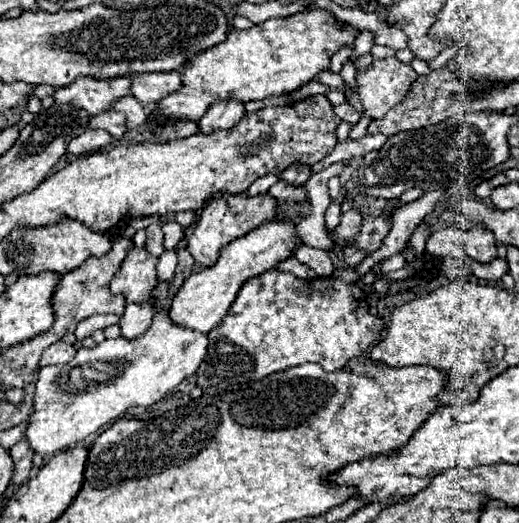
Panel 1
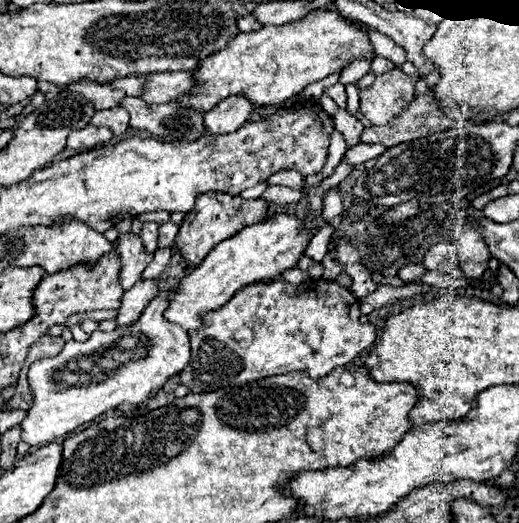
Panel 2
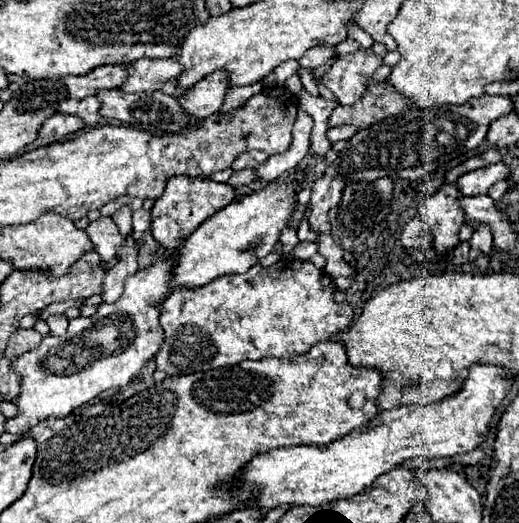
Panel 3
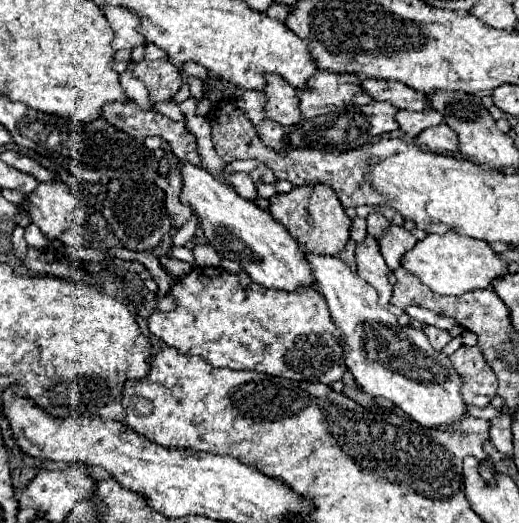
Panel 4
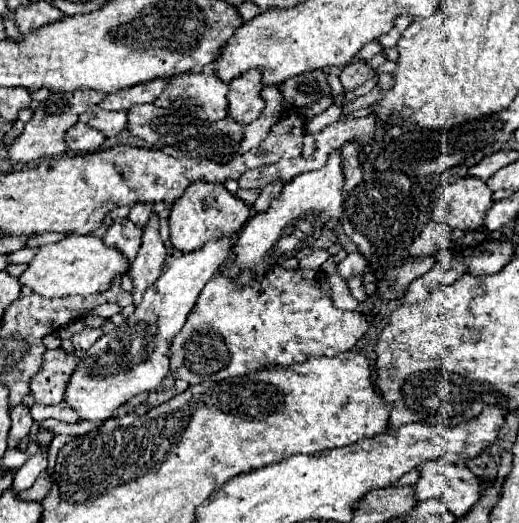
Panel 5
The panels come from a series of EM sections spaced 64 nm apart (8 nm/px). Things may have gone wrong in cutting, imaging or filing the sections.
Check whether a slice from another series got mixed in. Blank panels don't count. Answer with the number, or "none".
none

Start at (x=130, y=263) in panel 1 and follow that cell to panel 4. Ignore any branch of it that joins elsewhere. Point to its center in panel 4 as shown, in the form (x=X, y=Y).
(x=395, y=241)

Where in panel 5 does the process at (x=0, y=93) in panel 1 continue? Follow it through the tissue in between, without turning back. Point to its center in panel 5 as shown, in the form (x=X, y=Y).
(x=9, y=101)

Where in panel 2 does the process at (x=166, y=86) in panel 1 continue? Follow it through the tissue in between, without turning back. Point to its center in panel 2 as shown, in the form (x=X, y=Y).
(x=164, y=88)

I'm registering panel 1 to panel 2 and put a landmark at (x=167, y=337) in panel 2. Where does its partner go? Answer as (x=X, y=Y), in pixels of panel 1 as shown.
(x=178, y=338)

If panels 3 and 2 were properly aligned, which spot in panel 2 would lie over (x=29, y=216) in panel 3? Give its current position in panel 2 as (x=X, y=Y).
(x=58, y=225)

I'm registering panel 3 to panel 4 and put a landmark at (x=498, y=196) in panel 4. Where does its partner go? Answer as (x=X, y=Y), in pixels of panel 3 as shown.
(x=3, y=182)

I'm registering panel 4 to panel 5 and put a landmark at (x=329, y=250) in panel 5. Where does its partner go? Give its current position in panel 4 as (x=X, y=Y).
(x=189, y=250)

